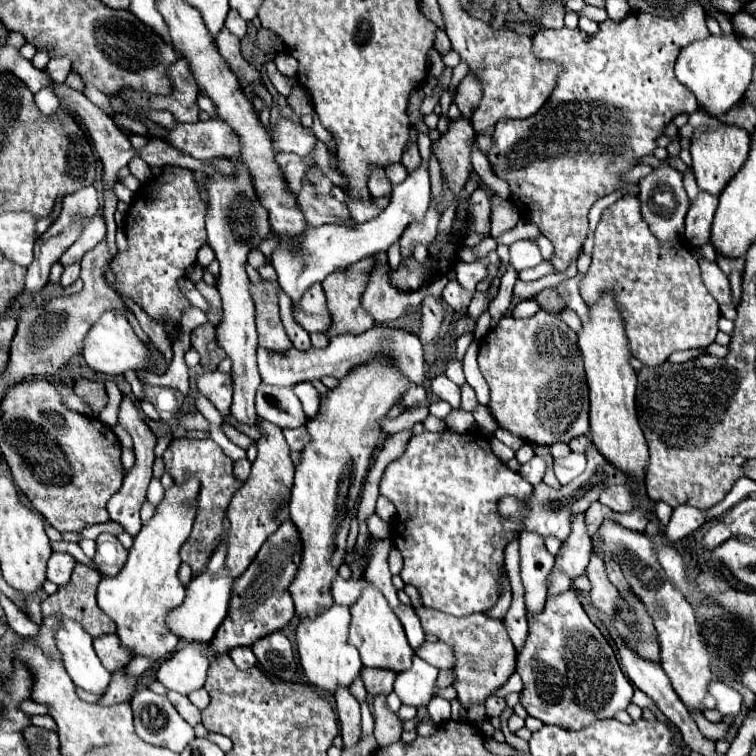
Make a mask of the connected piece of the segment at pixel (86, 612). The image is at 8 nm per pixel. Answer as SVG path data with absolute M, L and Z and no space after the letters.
M77 563L75 569L73 569L71 581L69 581L67 585L59 587L57 593L53 593L53 595L49 595L49 597L43 599L41 605L43 605L43 615L45 615L45 619L43 619L43 623L41 623L39 633L37 633L35 637L27 637L27 641L33 641L39 649L43 649L45 657L51 657L51 659L55 659L55 661L61 661L61 653L59 653L59 649L57 649L57 645L55 645L55 629L53 629L53 625L57 623L57 619L67 617L67 619L79 623L93 639L99 637L99 635L105 635L105 633L115 633L113 621L111 621L109 617L105 617L105 613L101 613L101 609L99 609L99 605L97 605L97 599L95 599L99 581L101 581L101 573L99 573L95 567L87 567L87 565L83 565L83 563Z

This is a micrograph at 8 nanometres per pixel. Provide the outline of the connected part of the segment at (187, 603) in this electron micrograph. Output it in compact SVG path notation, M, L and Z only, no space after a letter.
M225 567L213 575L203 571L201 575L197 575L197 579L191 579L185 587L185 601L181 603L181 607L171 609L165 617L165 623L169 625L169 629L173 629L173 635L177 635L179 639L185 639L185 641L193 641L193 643L211 641L217 627L225 619L233 581L235 579L229 575L229 571Z

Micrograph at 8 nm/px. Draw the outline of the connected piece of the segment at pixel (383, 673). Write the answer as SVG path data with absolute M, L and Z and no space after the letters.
M361 669L361 679L369 695L389 695L393 691L395 673L387 669Z

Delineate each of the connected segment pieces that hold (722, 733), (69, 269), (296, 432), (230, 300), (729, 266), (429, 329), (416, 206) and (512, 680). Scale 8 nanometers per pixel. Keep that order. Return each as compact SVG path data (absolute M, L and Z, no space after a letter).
M691 713L691 715L693 715L693 719L695 719L699 731L701 731L705 737L709 737L709 739L713 739L713 741L721 741L721 739L727 737L731 725L727 725L727 723L709 723L703 715L695 715L695 713Z
M73 263L73 265L65 265L65 271L61 275L61 287L69 287L73 281L79 279L79 263Z
M305 425L295 427L295 429L283 429L283 435L285 435L285 439L287 439L291 451L301 451L301 449L311 441L311 437L309 437Z
M233 159L237 175L235 177L223 177L217 173L215 177L209 177L207 181L207 193L209 193L209 209L205 215L207 223L207 245L215 251L217 261L221 263L221 279L219 279L219 293L223 299L223 319L217 325L217 341L225 349L227 357L233 361L231 367L231 381L233 381L233 405L231 415L247 425L253 425L257 421L255 413L255 391L261 383L259 371L257 371L257 331L255 331L255 309L253 301L249 297L249 277L245 273L247 253L253 247L259 247L259 243L269 237L271 229L267 223L267 213L261 207L261 203L255 199L255 189L251 185L251 179L247 177L249 171Z
M717 257L717 265L721 267L721 271L729 279L731 295L733 295L733 307L737 307L739 301L741 301L741 275L743 275L745 259L733 259L733 261L729 261L725 257Z
M425 297L423 301L423 307L421 307L421 327L419 327L419 339L425 341L425 343L431 343L437 333L439 333L439 327L443 323L443 303L441 303L441 297Z
M421 165L401 185L393 187L389 205L371 221L367 221L363 225L353 225L353 227L343 227L343 225L313 227L313 225L307 225L301 239L297 239L297 241L279 239L279 249L273 253L271 265L277 271L281 289L291 297L293 307L297 307L299 299L313 283L321 283L335 269L343 269L347 265L353 265L367 255L387 251L413 221L421 221L425 217L429 203L431 203L429 171L425 165Z
M514 672L507 681L507 683L505 683L501 688L495 691L493 695L496 695L500 698L505 698L511 692L521 692L522 688L523 683L521 677L518 673Z

